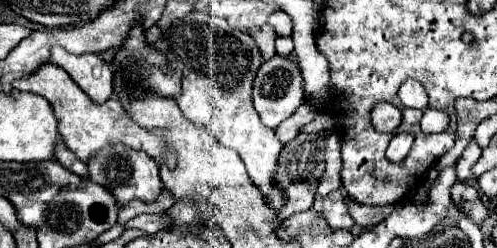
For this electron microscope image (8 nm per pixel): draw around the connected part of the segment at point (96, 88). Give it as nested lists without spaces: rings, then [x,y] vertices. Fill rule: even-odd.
[[[53,47],[49,61],[63,67],[95,103],[105,103],[111,97],[113,73],[97,55],[73,55],[63,47]]]

